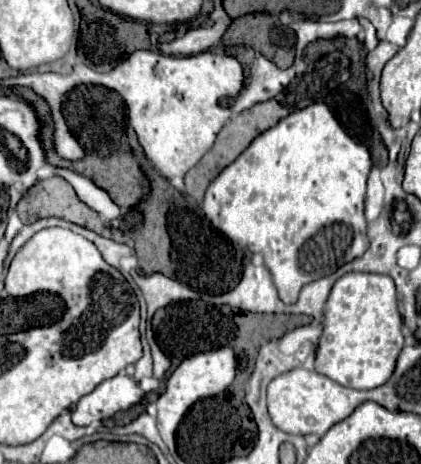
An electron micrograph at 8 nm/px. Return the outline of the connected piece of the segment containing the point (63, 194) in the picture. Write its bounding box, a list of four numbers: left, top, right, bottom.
[17,176,105,234]

